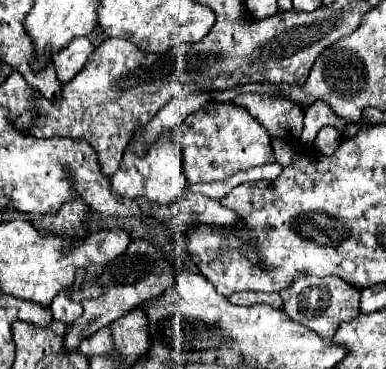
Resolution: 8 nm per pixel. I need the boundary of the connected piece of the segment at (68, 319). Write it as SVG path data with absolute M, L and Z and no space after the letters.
M58 294L58 296L52 300L50 308L52 308L54 320L64 322L66 326L72 326L72 322L82 314L82 304L70 300L70 294Z

